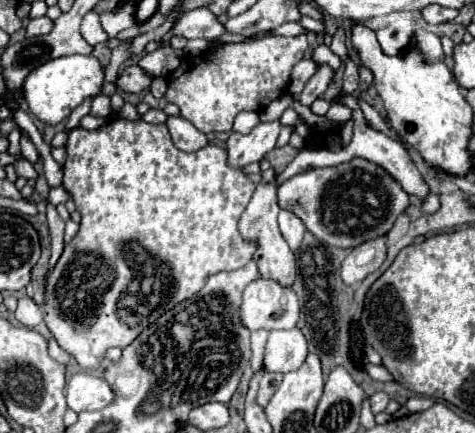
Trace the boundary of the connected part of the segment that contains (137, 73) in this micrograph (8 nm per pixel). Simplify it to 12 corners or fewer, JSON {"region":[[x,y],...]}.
{"region":[[128,66],[116,80],[134,94],[148,90],[152,76],[140,66]]}

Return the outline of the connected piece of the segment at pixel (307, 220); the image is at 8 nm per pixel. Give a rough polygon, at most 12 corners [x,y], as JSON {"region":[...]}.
{"region":[[354,158],[278,186],[320,242],[386,234],[408,194]]}

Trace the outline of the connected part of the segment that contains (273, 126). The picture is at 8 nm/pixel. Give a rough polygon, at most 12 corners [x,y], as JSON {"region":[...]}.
{"region":[[280,122],[232,132],[228,164],[260,162],[280,134]]}

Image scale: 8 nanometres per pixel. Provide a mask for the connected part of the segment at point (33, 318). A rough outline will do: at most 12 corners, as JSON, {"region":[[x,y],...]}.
{"region":[[28,296],[16,308],[16,320],[28,328],[42,322],[42,308]]}

